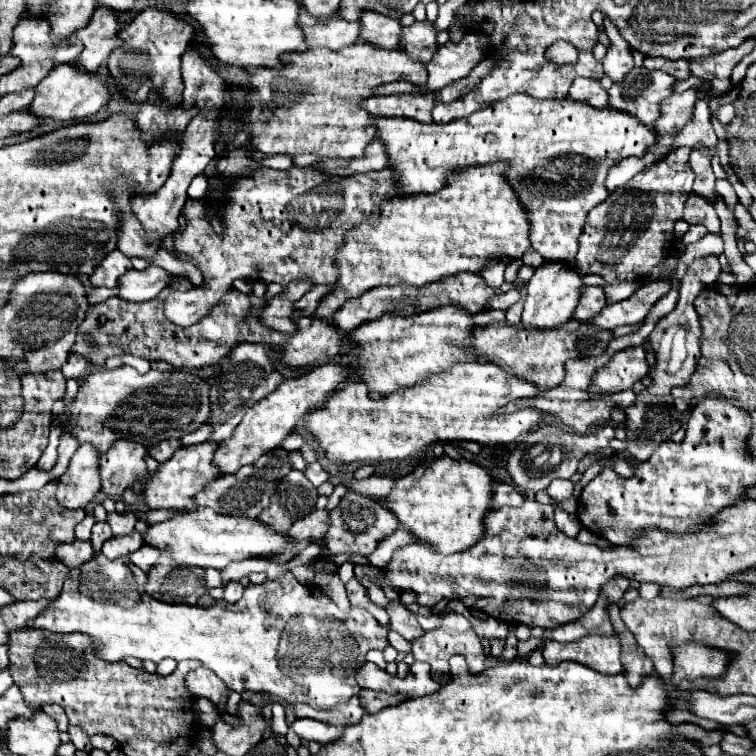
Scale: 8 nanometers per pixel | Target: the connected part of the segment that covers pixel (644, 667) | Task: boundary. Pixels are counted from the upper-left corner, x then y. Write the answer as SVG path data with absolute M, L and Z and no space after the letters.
M622 650L622 662L626 666L626 678L628 678L630 686L640 686L638 682L644 680L648 674L654 672L652 660L646 658L644 650L640 654L636 654L636 652L624 652Z

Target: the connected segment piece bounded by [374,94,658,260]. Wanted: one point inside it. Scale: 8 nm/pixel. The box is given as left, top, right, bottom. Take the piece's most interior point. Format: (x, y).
(558, 152)

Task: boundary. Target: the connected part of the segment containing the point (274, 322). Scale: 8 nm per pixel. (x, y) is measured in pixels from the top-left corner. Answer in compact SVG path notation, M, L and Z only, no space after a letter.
M296 280L290 282L278 296L274 296L272 300L266 302L266 306L260 312L260 322L276 332L282 334L294 334L296 332L296 324L290 320L292 312L294 312L294 302L300 300L308 290L312 288L312 284L308 280Z

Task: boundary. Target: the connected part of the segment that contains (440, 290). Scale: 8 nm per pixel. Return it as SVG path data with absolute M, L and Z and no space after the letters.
M456 274L456 276L448 276L442 282L424 286L424 288L414 288L414 286L376 286L368 292L364 292L360 298L348 300L330 320L338 330L350 334L354 328L358 328L364 322L382 318L384 314L392 312L392 314L418 314L420 310L432 310L432 306L444 306L444 302L456 302L456 306L464 306L464 310L472 310L478 312L484 308L484 302L494 294L494 290L482 280L480 274Z

